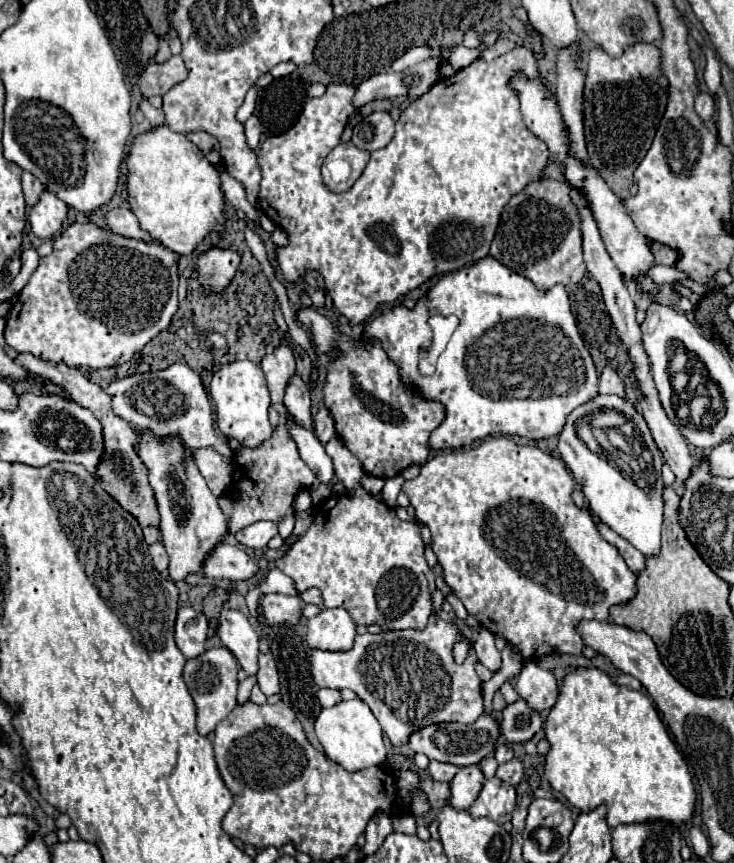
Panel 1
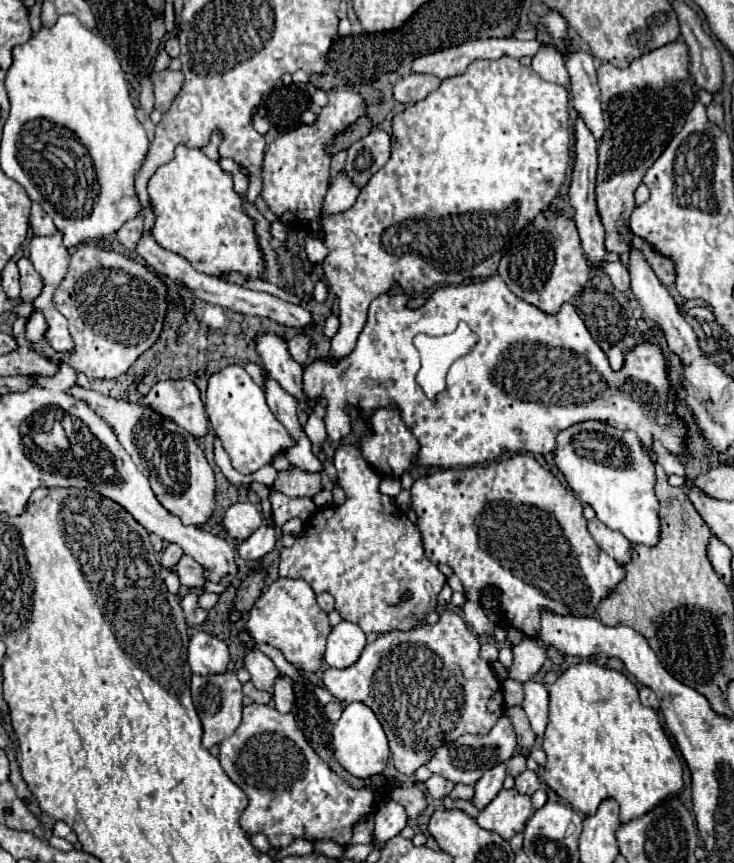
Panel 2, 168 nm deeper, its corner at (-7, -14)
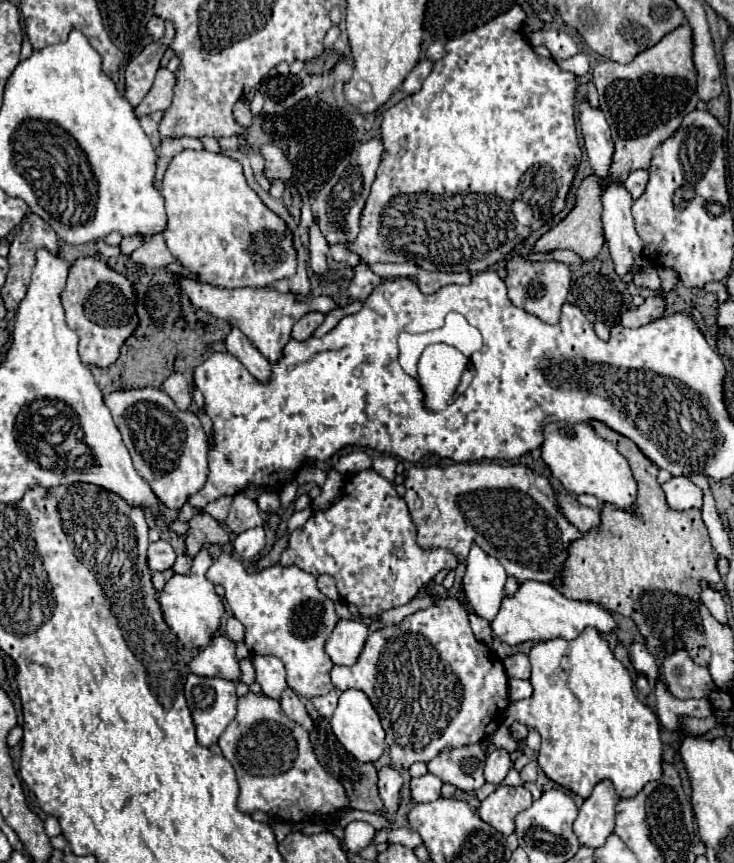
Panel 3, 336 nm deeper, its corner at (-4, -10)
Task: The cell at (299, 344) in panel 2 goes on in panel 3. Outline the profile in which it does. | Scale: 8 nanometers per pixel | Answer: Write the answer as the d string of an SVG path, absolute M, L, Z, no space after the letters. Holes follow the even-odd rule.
M308 312L306 316L302 316L302 318L294 324L294 328L292 328L292 338L298 340L298 342L308 340L322 322L324 322L324 314L322 314L322 312Z

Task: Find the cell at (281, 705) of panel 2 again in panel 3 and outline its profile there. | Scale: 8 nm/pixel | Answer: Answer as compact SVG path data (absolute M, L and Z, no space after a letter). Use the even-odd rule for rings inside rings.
M286 688L286 690L284 690L280 704L282 704L284 714L286 714L290 720L294 720L296 724L300 724L300 726L306 728L308 732L314 728L314 724L312 724L312 720L310 720L310 716L308 716L304 704L300 702L298 694L296 694L292 688Z

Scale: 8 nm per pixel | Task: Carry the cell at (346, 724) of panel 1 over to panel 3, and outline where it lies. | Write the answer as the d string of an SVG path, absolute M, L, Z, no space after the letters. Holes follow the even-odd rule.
M346 690L338 698L338 708L330 720L332 732L336 734L338 742L358 760L358 762L376 762L384 752L384 730L376 710L372 708L370 700L360 690Z

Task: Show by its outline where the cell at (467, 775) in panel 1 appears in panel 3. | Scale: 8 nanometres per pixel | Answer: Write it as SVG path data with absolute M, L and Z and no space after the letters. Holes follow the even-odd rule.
M502 748L490 750L490 754L486 758L486 766L484 766L484 778L486 778L486 782L498 786L498 784L502 784L502 780L506 778L510 768L512 768L512 762L510 762L510 754L506 750L502 750Z

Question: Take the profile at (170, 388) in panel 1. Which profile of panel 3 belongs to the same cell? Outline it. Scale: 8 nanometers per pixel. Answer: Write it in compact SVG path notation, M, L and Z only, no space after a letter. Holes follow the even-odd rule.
M172 374L164 384L162 384L162 390L176 402L176 406L180 410L190 410L192 408L192 384L180 374Z

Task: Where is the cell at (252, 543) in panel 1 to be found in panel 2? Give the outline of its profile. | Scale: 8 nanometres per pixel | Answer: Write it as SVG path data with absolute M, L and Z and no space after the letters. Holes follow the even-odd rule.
M263 524L247 540L241 542L237 552L243 560L261 560L267 552L273 550L273 546L275 546L275 532L271 526Z

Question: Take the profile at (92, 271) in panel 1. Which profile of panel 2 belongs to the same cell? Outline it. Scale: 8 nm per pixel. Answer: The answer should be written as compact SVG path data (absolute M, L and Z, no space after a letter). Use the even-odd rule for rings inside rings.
M85 242L77 246L69 270L53 294L57 310L69 320L75 354L55 354L43 342L47 324L39 312L29 316L27 338L31 338L31 344L41 356L55 362L63 360L87 378L119 378L159 338L167 312L165 294L167 286L137 260Z

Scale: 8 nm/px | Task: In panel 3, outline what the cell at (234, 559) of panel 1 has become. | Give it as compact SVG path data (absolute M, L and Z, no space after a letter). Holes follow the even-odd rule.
M158 540L152 542L148 548L148 566L152 572L164 572L164 570L172 570L176 562L176 552L170 546L170 542L166 540Z

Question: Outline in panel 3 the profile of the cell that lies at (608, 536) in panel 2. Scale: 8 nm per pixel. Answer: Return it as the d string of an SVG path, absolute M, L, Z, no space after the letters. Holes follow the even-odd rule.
M556 492L556 500L558 506L562 510L562 514L582 532L592 532L596 526L600 526L600 512L592 510L588 506L582 506L576 502L576 498L572 498L566 492Z

